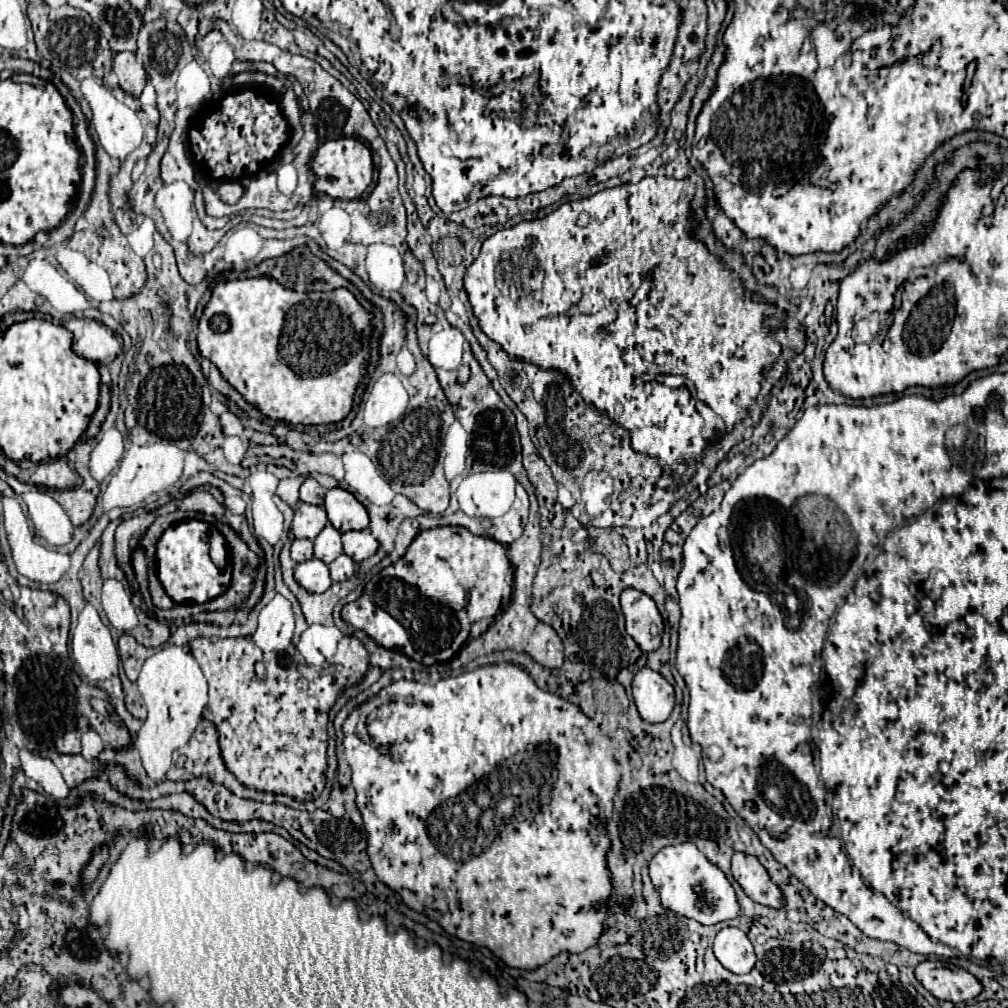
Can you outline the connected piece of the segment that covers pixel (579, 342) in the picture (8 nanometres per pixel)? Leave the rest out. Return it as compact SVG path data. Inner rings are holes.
M667 176L657 178L643 178L637 184L621 184L617 188L609 188L603 192L597 192L587 198L579 198L575 202L561 204L555 212L551 212L545 218L519 222L513 228L505 228L495 232L483 242L481 254L477 260L467 268L465 274L465 290L469 294L469 302L473 306L473 312L479 320L481 330L493 338L507 354L513 354L515 358L525 358L527 362L537 362L537 366L553 366L561 370L563 374L569 374L569 380L573 386L577 386L577 392L585 398L585 402L593 402L599 410L605 410L609 418L619 422L631 432L631 446L637 452L653 454L661 460L665 474L659 478L659 488L669 488L685 482L689 478L687 470L697 464L697 458L701 458L701 450L705 450L705 438L701 434L705 420L697 412L697 400L707 402L715 414L719 414L726 425L736 426L747 413L749 406L753 404L755 396L761 390L763 380L763 368L769 368L775 362L775 356L779 352L779 344L773 340L771 332L763 326L766 317L781 318L784 311L775 310L775 306L757 304L743 298L743 288L739 282L739 276L735 272L729 272L723 268L723 264L697 240L691 236L691 230L695 228L693 218L689 216L689 202L693 198L693 184L689 180L675 180ZM581 212L589 214L589 224L579 226L577 218ZM653 270L653 286L647 298L639 306L631 306L631 298L635 290L641 286L641 280Z

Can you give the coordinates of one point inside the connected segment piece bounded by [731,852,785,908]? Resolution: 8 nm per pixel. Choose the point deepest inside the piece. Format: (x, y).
(748, 871)

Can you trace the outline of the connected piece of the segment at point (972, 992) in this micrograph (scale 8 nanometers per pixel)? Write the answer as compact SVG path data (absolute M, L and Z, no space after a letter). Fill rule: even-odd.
M925 960L917 966L915 976L939 1000L967 1002L983 992L983 984L971 972L959 966L949 968L945 962Z

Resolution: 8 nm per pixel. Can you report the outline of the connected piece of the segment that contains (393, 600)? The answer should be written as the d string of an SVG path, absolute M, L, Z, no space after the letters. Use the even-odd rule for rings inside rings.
M439 526L419 532L407 552L365 586L367 590L361 594L361 598L349 602L341 610L343 620L367 632L373 640L377 640L379 646L397 650L411 660L431 666L435 662L451 660L461 646L469 644L473 638L477 638L477 634L483 634L493 618L501 614L505 606L509 606L513 592L513 568L503 544L485 536L475 536L461 526Z

